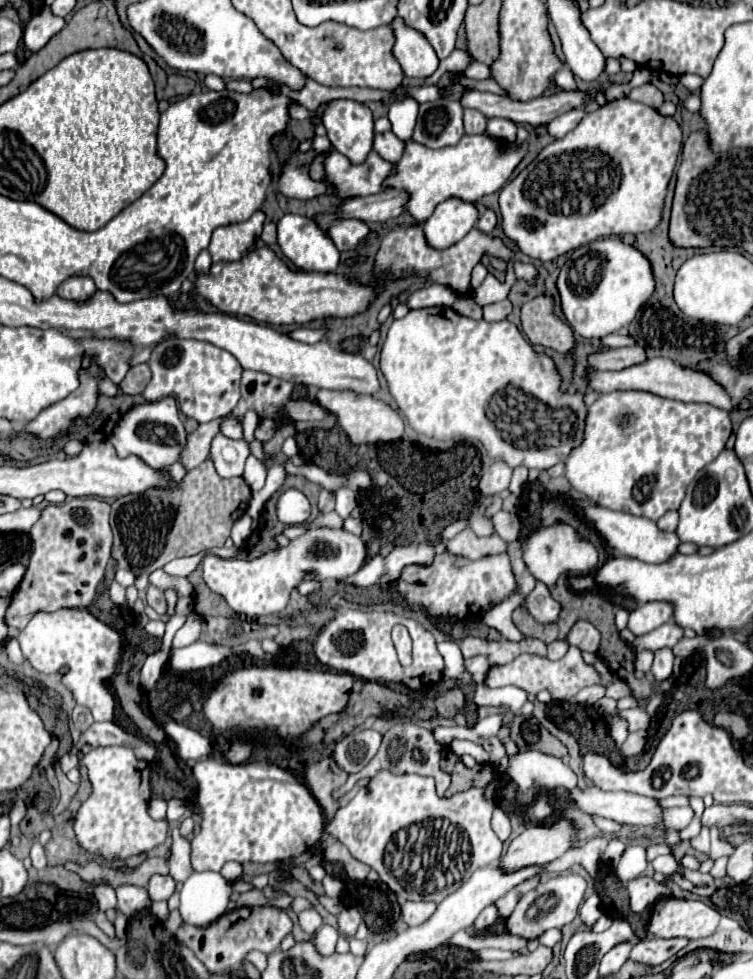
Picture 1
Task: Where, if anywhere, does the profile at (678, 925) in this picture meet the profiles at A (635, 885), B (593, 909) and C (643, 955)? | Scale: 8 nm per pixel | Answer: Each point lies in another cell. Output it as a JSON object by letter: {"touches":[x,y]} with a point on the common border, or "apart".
{"A":{"touches":[659,899]},"B":"apart","C":{"touches":[666,937]}}

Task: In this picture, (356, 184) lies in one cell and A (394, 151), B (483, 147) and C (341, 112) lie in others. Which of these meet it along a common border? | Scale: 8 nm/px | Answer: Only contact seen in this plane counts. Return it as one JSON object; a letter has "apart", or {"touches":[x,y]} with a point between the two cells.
{"A":{"touches":[384,159]},"B":{"touches":[390,176]},"C":{"touches":[347,157]}}

